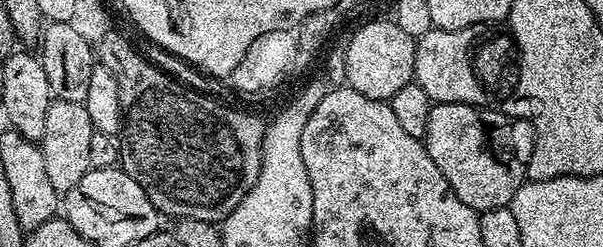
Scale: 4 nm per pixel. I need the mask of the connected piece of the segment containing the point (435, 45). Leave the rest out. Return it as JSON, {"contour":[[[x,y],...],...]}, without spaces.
{"contour":[[[432,29],[427,35],[416,38],[415,67],[413,76],[415,84],[427,91],[429,100],[442,105],[443,103],[459,103],[460,105],[488,106],[491,95],[473,77],[470,60],[467,59],[467,47],[474,29]]]}

